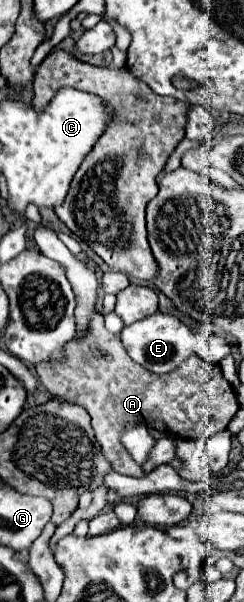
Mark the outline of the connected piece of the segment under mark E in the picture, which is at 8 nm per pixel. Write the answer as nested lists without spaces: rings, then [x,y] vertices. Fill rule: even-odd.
[[[154,313],[148,319],[142,319],[138,323],[126,325],[120,331],[120,339],[124,349],[128,351],[128,355],[140,363],[142,367],[146,367],[148,371],[154,373],[168,373],[172,369],[176,369],[186,357],[194,355],[194,333],[190,331],[188,325],[184,325],[178,317],[174,315],[164,315],[164,313]]]

